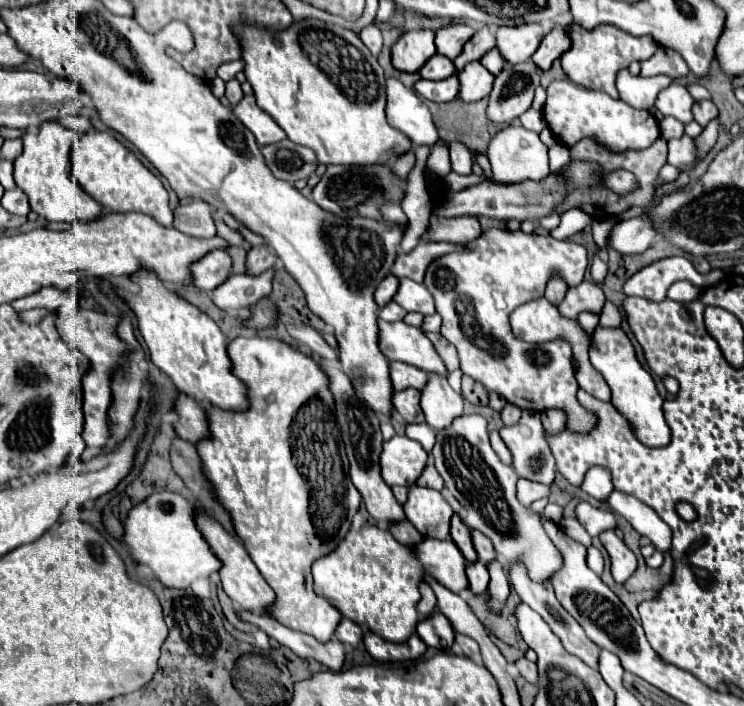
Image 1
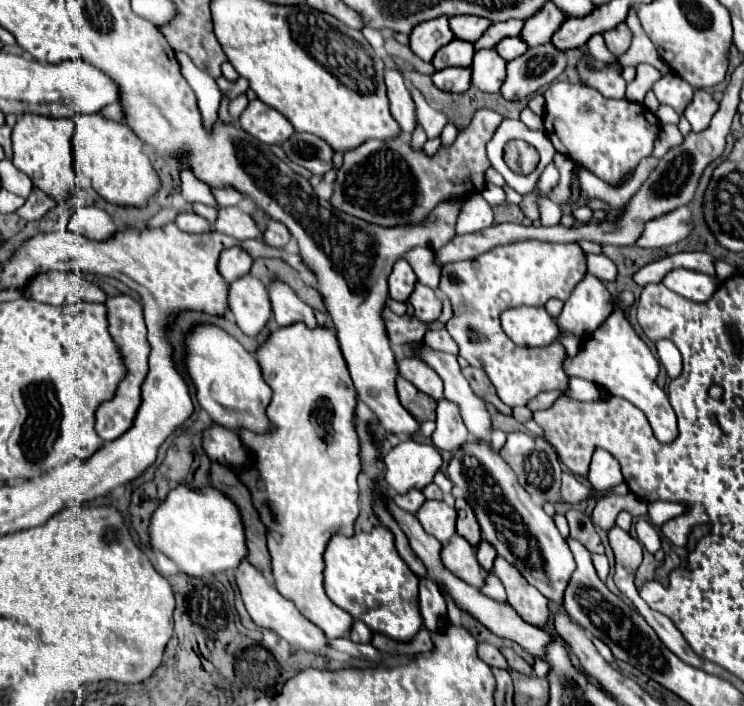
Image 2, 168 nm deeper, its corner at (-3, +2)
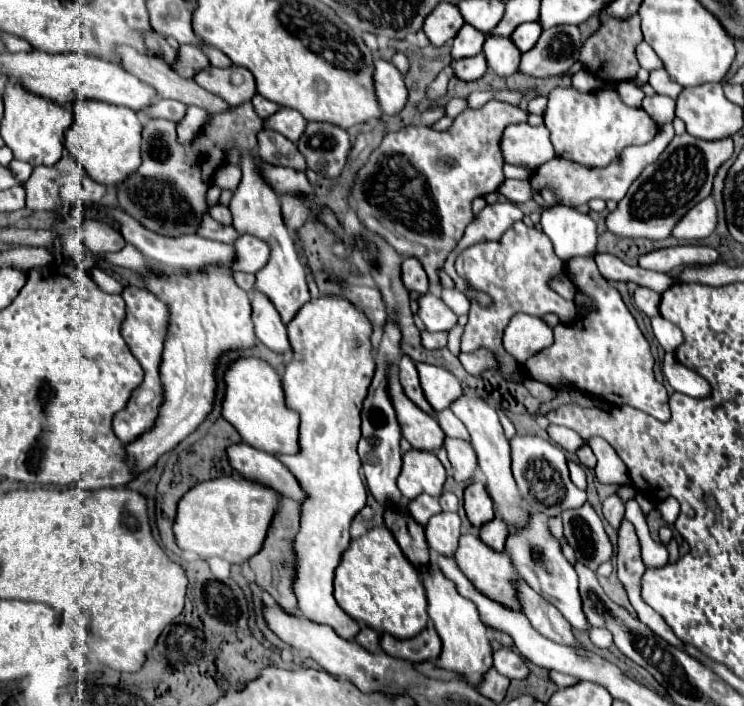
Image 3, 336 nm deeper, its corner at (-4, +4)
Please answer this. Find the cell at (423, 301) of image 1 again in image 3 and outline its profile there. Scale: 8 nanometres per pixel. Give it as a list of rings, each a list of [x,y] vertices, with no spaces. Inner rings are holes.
[[[432,293],[418,297],[418,317],[428,331],[450,331],[456,325],[456,313]]]

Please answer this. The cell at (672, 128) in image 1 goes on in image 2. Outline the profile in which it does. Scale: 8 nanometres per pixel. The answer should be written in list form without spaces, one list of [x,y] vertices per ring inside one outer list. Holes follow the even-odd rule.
[[[660,105],[656,113],[657,118],[661,123],[675,124],[680,120],[680,116],[669,106]]]

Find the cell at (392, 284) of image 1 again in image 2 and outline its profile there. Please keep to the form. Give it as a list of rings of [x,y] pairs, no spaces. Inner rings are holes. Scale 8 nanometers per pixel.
[[[401,259],[397,261],[389,277],[389,295],[395,301],[407,301],[415,289],[415,283],[417,283],[417,275],[413,273],[411,265],[405,259]]]

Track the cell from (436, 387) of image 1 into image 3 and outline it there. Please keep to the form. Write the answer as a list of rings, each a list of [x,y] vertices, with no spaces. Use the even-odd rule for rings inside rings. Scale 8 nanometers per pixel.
[[[444,439],[444,449],[448,451],[448,459],[452,463],[452,477],[456,481],[466,481],[474,475],[478,463],[476,463],[476,453],[472,445],[464,439]]]

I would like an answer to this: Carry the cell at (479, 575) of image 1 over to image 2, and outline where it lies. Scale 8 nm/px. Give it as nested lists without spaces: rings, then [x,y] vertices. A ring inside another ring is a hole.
[[[481,541],[481,543],[477,545],[477,559],[479,559],[479,563],[481,563],[481,567],[483,567],[485,571],[491,571],[495,557],[497,557],[497,551],[495,551],[493,545],[489,545],[487,541]]]

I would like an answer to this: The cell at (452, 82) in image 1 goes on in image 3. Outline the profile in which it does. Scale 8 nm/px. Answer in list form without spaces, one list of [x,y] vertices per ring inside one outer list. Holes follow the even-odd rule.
[[[482,53],[474,55],[474,57],[452,61],[450,67],[454,69],[454,75],[460,81],[476,81],[486,73],[486,61],[482,59]]]

